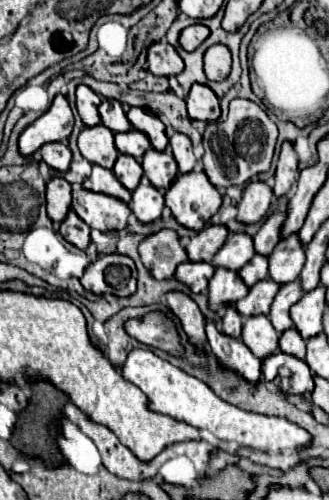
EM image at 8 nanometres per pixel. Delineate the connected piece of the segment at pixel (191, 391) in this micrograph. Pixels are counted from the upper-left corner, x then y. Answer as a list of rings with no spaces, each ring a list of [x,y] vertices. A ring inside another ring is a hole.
[[[134,349],[122,367],[122,375],[126,381],[130,381],[142,389],[142,393],[150,401],[148,407],[152,411],[170,415],[196,429],[208,429],[222,441],[238,443],[242,447],[252,447],[258,451],[274,451],[274,453],[280,453],[286,449],[298,451],[300,447],[310,443],[310,435],[294,433],[294,423],[290,423],[288,419],[242,411],[238,407],[222,401],[204,381],[188,375],[180,367],[174,367],[166,359],[160,359],[150,349]]]

